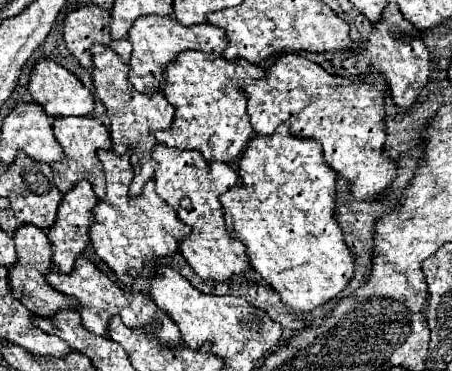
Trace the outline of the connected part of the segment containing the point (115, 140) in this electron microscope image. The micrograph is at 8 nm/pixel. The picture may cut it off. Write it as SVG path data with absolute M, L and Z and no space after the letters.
M94 45L92 47L92 83L96 87L96 93L100 101L106 107L106 113L110 117L110 139L112 139L112 151L116 155L130 155L130 163L134 167L134 179L130 183L132 195L138 195L142 185L154 177L156 161L152 159L152 147L156 145L154 133L158 129L168 129L174 121L174 107L168 103L168 99L162 95L162 91L152 91L152 95L144 95L132 87L128 81L128 65L118 59L118 55L106 47L106 45Z

